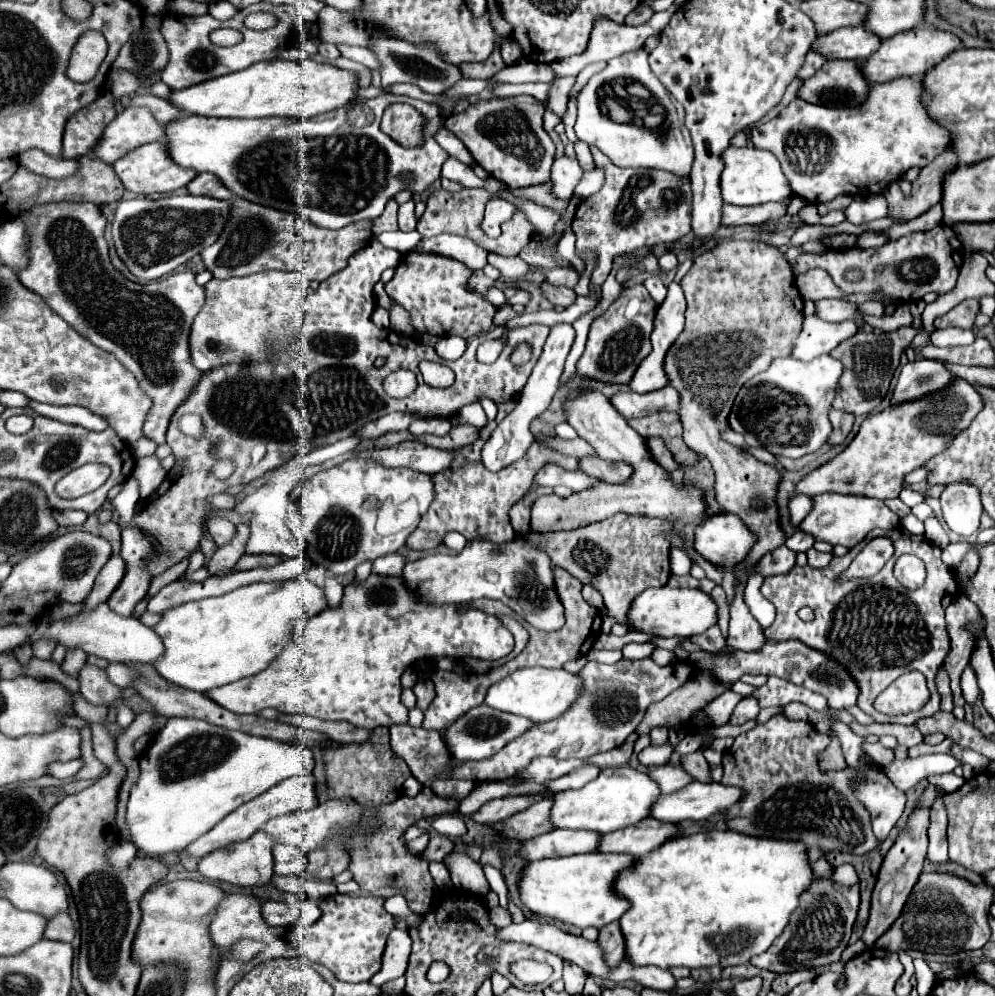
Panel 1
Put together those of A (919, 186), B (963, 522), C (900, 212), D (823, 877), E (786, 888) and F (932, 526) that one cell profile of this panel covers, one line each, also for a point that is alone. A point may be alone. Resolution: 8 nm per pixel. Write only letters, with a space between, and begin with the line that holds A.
A C
B
D
E
F

